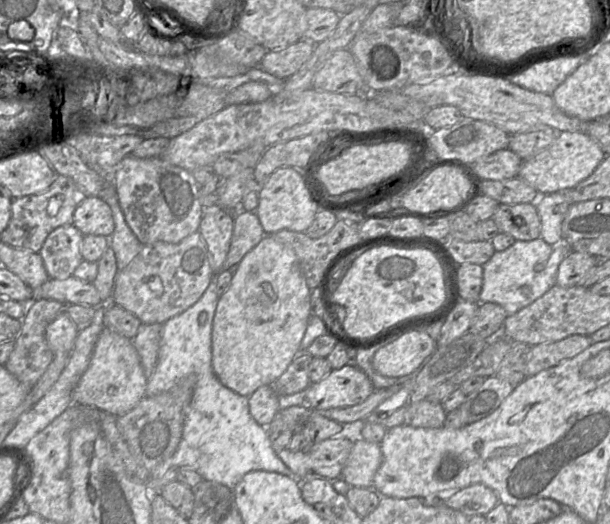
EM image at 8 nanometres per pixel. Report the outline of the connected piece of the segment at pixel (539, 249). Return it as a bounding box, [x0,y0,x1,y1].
[479,237,571,315]

